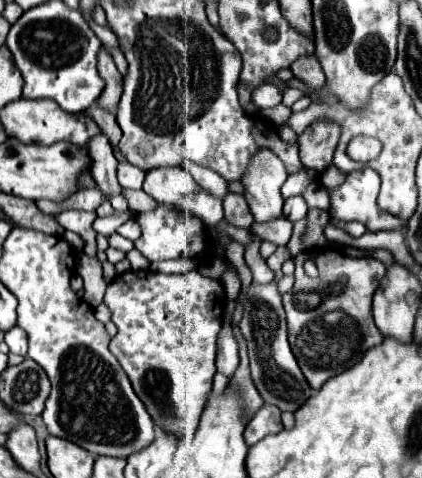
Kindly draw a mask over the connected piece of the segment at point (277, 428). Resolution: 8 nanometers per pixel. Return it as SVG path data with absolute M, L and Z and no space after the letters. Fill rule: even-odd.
M263 404L259 410L257 410L257 416L253 416L249 420L249 424L245 426L245 442L247 446L253 446L257 444L259 440L263 440L265 436L269 434L277 434L283 430L283 424L281 424L281 410L279 408L273 408L271 404Z

